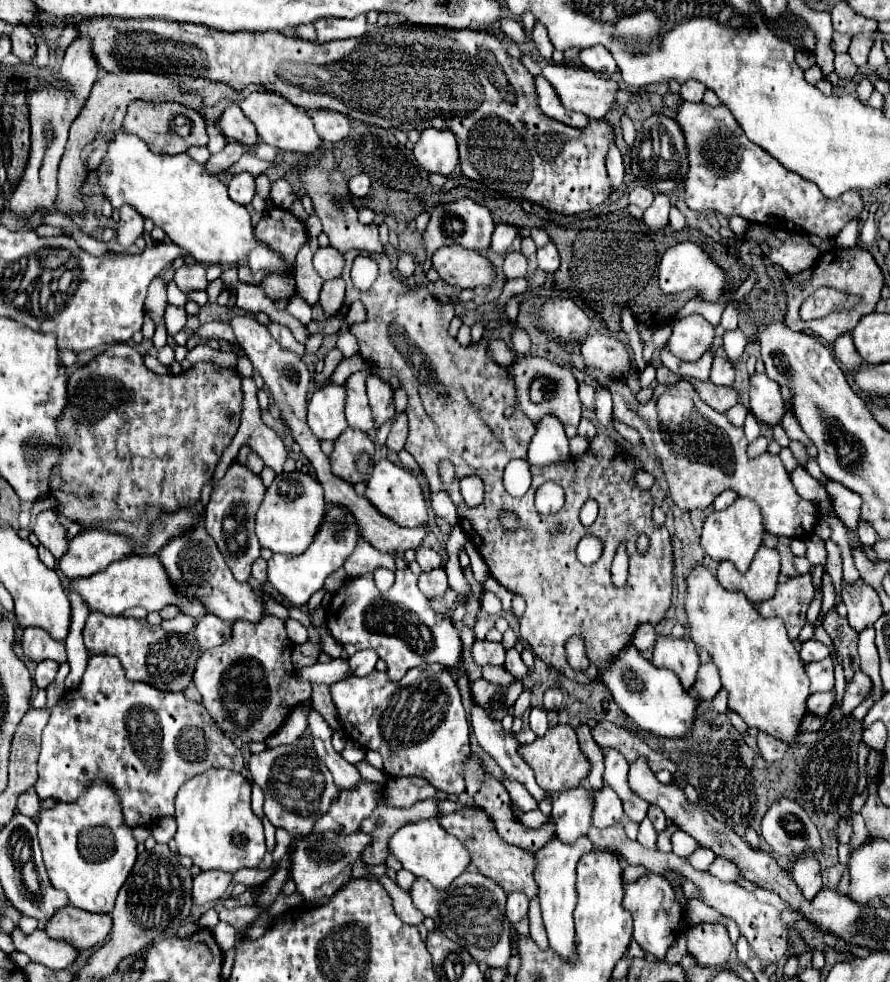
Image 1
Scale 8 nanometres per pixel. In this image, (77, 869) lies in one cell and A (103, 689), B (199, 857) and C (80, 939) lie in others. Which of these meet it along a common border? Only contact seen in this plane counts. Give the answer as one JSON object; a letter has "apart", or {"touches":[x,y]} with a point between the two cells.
{"A":{"touches":[112,791]},"B":"apart","C":{"touches":[88,911]}}

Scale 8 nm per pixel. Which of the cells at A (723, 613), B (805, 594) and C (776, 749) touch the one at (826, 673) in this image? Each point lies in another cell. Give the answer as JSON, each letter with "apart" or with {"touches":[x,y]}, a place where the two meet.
{"A":{"touches":[808,678]},"B":"apart","C":"apart"}

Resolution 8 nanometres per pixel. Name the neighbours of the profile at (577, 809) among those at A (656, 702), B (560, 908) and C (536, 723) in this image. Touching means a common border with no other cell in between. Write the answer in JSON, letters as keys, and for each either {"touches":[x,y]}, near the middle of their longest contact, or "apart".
{"A":"apart","B":{"touches":[569,843]},"C":"apart"}

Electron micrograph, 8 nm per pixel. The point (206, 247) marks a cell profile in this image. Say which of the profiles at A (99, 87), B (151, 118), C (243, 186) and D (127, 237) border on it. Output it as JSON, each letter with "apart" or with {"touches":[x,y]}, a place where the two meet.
{"A":{"touches":[104,153]},"B":{"touches":[149,147]},"C":{"touches":[234,200]},"D":{"touches":[133,209]}}

